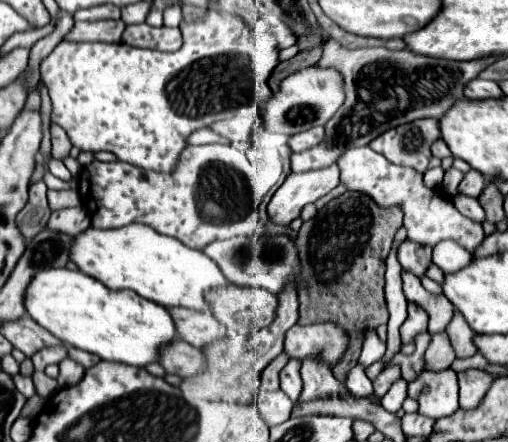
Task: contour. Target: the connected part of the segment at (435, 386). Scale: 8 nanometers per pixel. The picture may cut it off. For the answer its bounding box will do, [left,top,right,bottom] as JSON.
[408,369,458,419]

